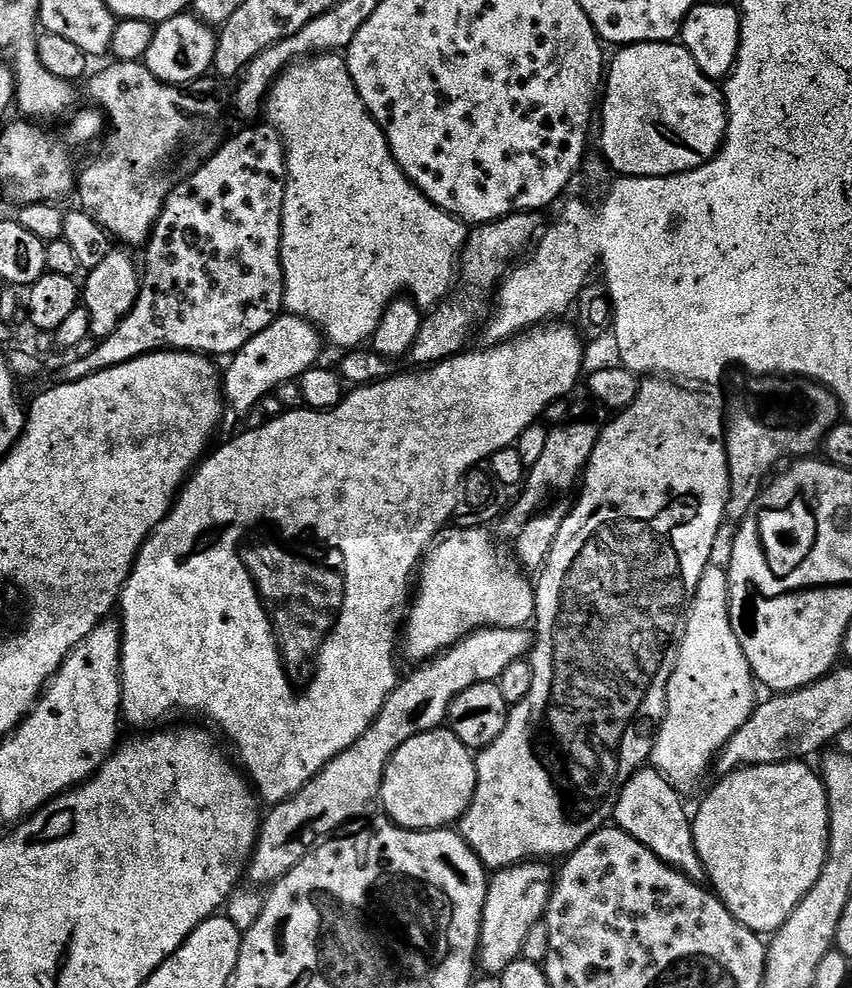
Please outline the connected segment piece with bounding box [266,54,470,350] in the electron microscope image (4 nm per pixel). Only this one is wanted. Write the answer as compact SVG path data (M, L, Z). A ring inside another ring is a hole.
M321 54L305 58L284 69L276 77L266 101L267 123L279 132L284 139L284 157L288 160L288 179L284 186L284 213L282 214L282 234L280 235L280 261L284 271L284 308L291 315L301 316L310 320L320 329L323 339L328 340L341 350L359 349L367 345L372 335L378 330L378 322L389 304L401 295L405 288L417 308L431 310L449 295L448 279L454 276L454 269L458 264L458 257L463 253L464 245L468 241L469 229L464 221L442 210L430 198L422 194L412 179L400 169L398 162L388 149L388 139L376 120L368 112L368 107L360 101L358 90L354 86L351 74L348 73L348 61L340 54Z

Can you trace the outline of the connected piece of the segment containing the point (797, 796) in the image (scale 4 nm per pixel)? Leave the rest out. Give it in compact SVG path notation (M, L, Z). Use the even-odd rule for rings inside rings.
M787 760L781 764L742 766L737 772L721 775L720 781L709 790L708 797L701 802L700 809L694 812L692 837L696 843L696 853L704 867L707 883L712 883L710 885L711 891L720 897L726 910L730 910L730 914L737 922L757 934L765 934L764 932L774 934L781 928L786 922L786 918L790 918L790 914L794 914L798 902L802 902L802 898L810 890L810 886L814 886L814 882L818 882L818 874L822 874L822 866L826 862L826 854L828 853L828 795L824 789L824 781L818 775L817 769L813 765L812 769L808 764L811 763Z

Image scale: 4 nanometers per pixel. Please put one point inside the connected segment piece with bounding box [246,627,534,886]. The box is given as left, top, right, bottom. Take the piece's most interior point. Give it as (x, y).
(345, 789)

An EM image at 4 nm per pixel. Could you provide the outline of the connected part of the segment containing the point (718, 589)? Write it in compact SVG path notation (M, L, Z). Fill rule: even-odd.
M709 566L698 582L678 662L668 683L668 711L652 747L651 767L678 790L692 788L713 767L720 751L746 726L756 710L757 681L742 646L734 634L728 605L728 574L723 567Z

